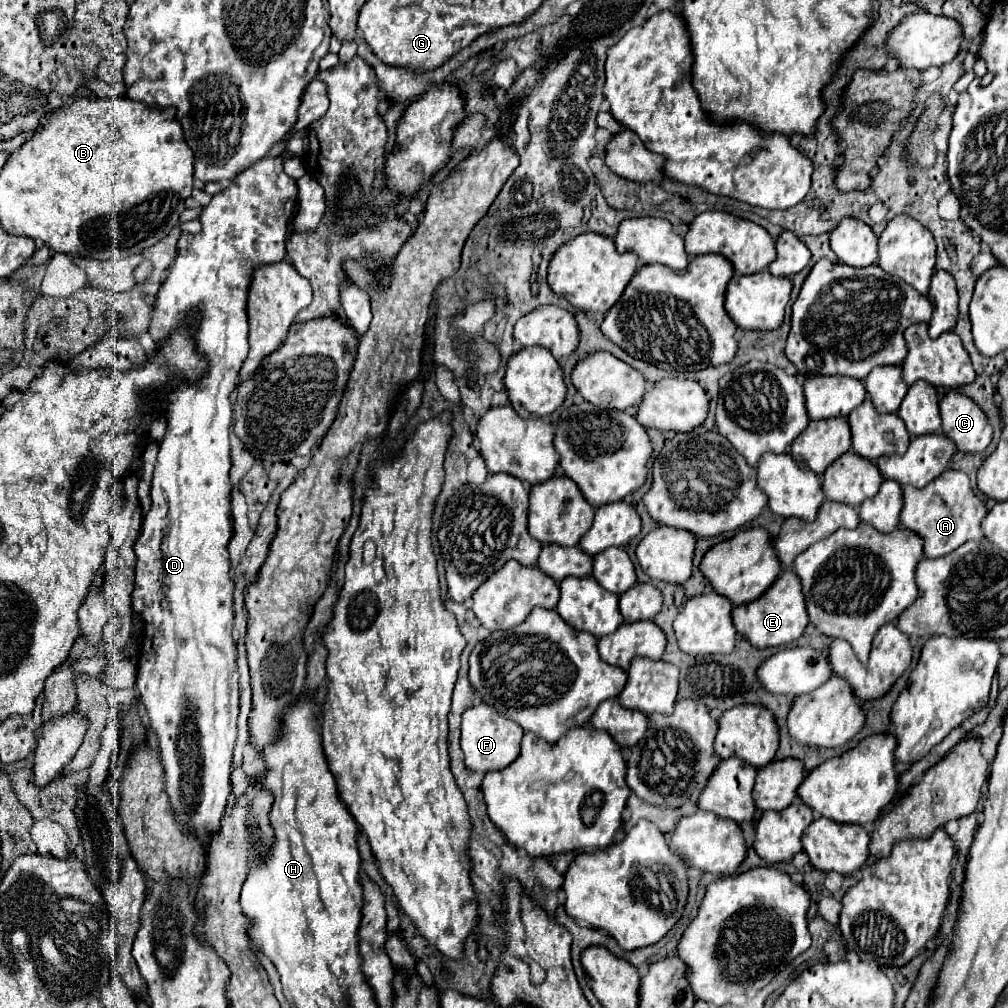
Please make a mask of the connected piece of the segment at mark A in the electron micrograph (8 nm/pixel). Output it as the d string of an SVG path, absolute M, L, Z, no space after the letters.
M945 470L927 488L903 488L903 510L899 514L901 526L917 532L925 542L925 558L941 558L969 540L981 540L981 520L987 508L979 496L973 494L969 478L961 470Z

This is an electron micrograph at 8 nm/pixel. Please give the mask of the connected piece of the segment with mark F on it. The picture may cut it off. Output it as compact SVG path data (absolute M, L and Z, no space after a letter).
M485 702L467 708L463 712L463 722L461 722L461 750L465 754L465 766L481 774L507 768L519 756L519 744L523 734L525 732L523 728L519 728L519 724L505 718Z

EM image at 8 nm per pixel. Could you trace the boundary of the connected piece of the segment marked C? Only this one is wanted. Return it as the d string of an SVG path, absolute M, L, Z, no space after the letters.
M951 390L939 406L943 420L941 432L955 444L957 452L979 454L989 446L993 438L991 424L985 412L971 398Z

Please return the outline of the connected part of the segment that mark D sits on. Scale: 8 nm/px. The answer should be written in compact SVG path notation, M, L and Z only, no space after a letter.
M273 156L273 158L263 158L259 162L255 162L251 168L243 170L235 182L231 182L231 186L227 190L223 190L221 194L215 194L211 198L211 202L203 208L201 212L201 224L203 230L199 234L187 234L183 232L179 238L179 254L175 258L175 264L167 276L167 280L163 282L159 294L157 294L157 304L155 304L155 312L153 312L153 322L149 328L149 334L153 336L153 340L163 340L171 328L177 328L181 324L195 324L199 326L195 340L199 344L199 352L207 356L209 368L207 374L193 386L179 382L179 386L175 386L175 392L171 392L171 396L167 396L167 404L165 404L165 416L167 416L167 434L159 446L159 456L155 462L155 472L153 472L153 484L151 484L151 510L143 520L143 532L135 544L135 556L137 556L137 566L135 566L135 590L133 590L133 610L137 614L141 614L141 618L145 620L145 640L143 640L143 650L141 650L141 658L139 658L139 672L137 672L137 688L141 692L141 702L147 710L147 724L149 730L157 736L157 746L159 746L159 760L163 764L163 778L165 778L165 792L171 800L171 810L175 812L175 820L179 820L179 824L185 824L187 828L191 828L191 832L195 832L201 840L211 840L211 836L219 830L223 812L225 812L225 802L229 796L229 774L231 774L231 752L235 746L235 738L237 738L237 712L239 712L239 674L237 674L237 666L235 666L235 658L237 658L237 648L235 642L231 638L231 622L233 622L233 582L229 578L229 552L227 552L227 544L233 536L233 528L231 528L231 482L229 482L229 468L231 468L231 452L229 452L229 426L231 426L231 394L237 386L239 380L239 368L243 364L243 360L247 358L249 352L249 344L247 344L247 332L249 332L249 318L247 318L247 292L251 286L251 276L255 274L257 268L279 262L285 258L285 236L291 224L291 218L295 214L295 206L297 206L297 182L293 178L289 178L283 170L285 158L283 156Z

